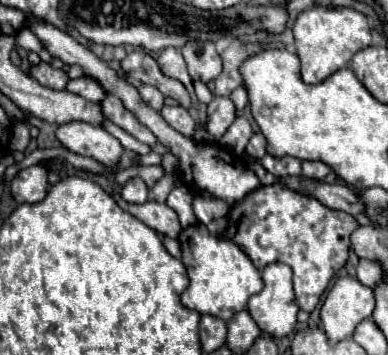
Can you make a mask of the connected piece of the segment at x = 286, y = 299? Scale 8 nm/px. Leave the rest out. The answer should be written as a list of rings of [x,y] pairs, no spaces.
[[[275,262],[275,264],[265,266],[261,270],[261,276],[263,276],[265,288],[259,294],[249,298],[249,314],[255,318],[257,326],[263,332],[271,334],[273,338],[283,338],[289,332],[293,332],[297,324],[297,312],[299,312],[299,306],[293,294],[293,270],[283,262]]]

